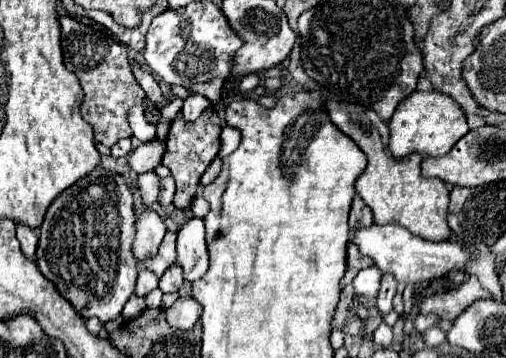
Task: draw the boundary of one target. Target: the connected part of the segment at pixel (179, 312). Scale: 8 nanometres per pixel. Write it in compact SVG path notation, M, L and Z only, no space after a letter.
M179 297L169 309L165 309L165 315L171 327L191 329L201 317L201 307L191 297Z

